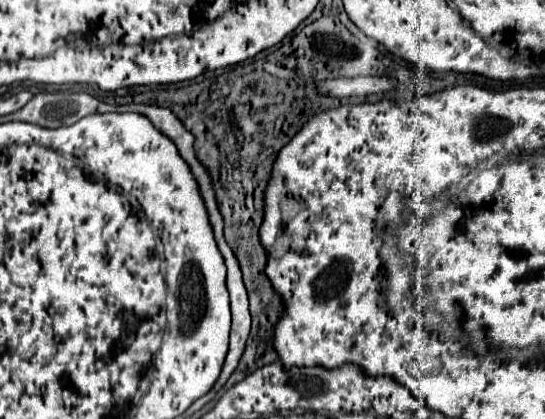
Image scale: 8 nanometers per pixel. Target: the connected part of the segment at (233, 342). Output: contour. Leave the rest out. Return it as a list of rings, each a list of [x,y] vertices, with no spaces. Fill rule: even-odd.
[[[230,301],[232,307],[232,331],[230,331],[230,349],[224,361],[224,369],[220,373],[220,379],[216,381],[216,393],[220,391],[220,387],[228,381],[228,377],[232,375],[232,371],[236,369],[242,353],[244,353],[244,345],[250,333],[250,313],[248,313],[248,301]]]

